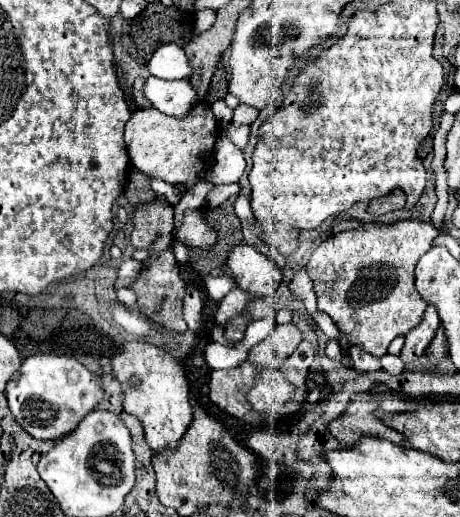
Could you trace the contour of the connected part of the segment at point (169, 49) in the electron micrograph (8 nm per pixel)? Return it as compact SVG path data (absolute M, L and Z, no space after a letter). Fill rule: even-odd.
M161 44L151 60L147 62L147 68L153 76L165 78L165 80L179 80L179 78L189 78L191 68L187 62L187 56L181 46L177 44Z

